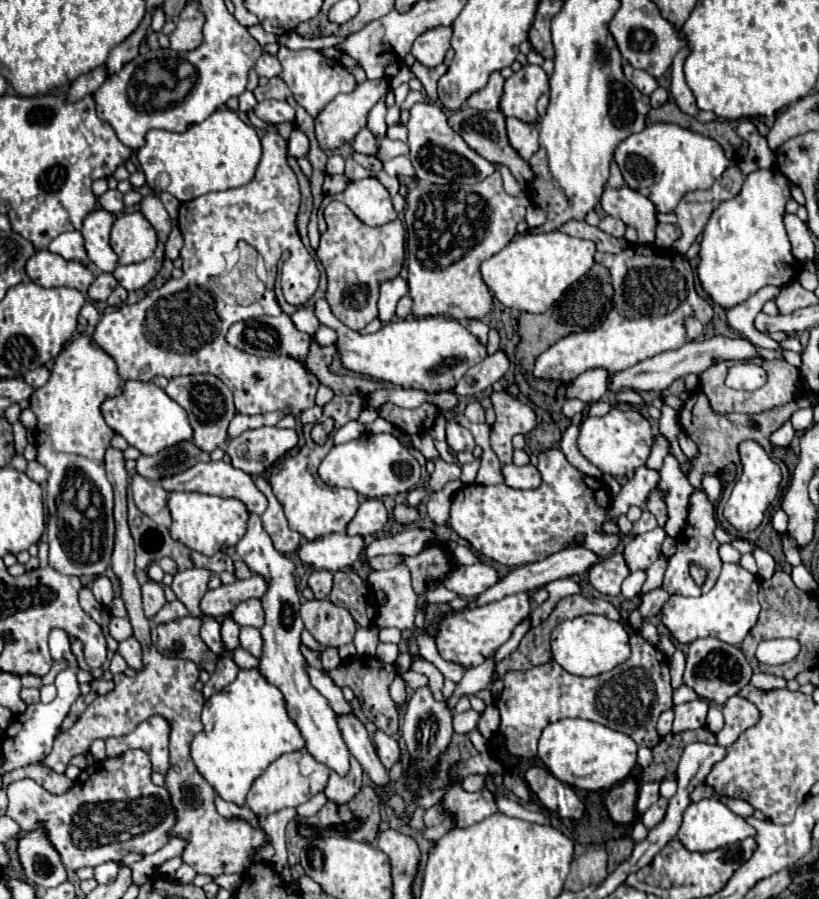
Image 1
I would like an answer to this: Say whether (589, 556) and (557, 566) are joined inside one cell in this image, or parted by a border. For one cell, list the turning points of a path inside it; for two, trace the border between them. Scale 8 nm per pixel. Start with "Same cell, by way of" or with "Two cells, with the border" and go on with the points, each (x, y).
Same cell, by way of (573, 564)

